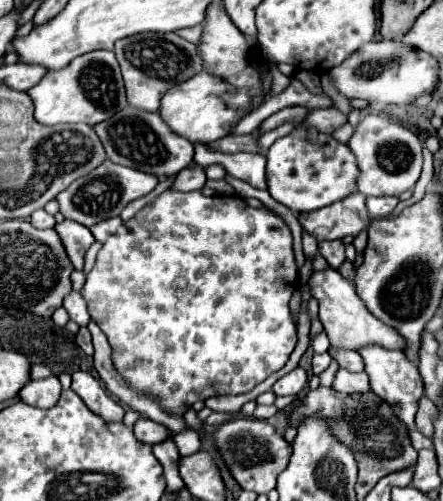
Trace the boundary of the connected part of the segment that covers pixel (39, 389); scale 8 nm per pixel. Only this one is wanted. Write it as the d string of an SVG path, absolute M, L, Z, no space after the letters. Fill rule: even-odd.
M47 377L41 381L29 381L21 391L19 397L23 403L39 407L39 409L51 409L61 395L61 383L57 377Z

